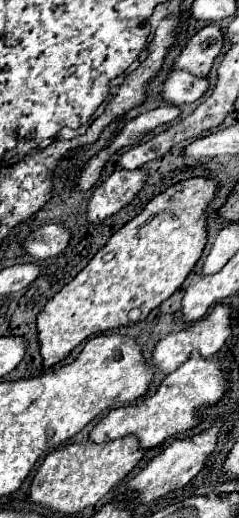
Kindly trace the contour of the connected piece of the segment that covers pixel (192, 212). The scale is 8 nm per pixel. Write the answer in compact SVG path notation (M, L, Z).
M203 177L175 183L167 191L153 197L137 217L133 217L129 223L125 223L119 231L111 235L105 247L101 247L93 255L91 263L87 263L87 267L79 271L71 279L71 283L67 283L53 299L49 299L41 309L41 313L37 315L37 337L39 337L39 353L43 359L43 367L51 367L63 361L73 347L77 347L83 339L91 335L135 323L133 319L129 319L129 313L133 309L141 311L137 319L145 319L151 309L155 309L173 291L181 287L181 283L185 281L185 277L189 275L189 271L193 269L205 247L205 239L207 239L205 205L213 199L215 191L217 191L217 183Z

